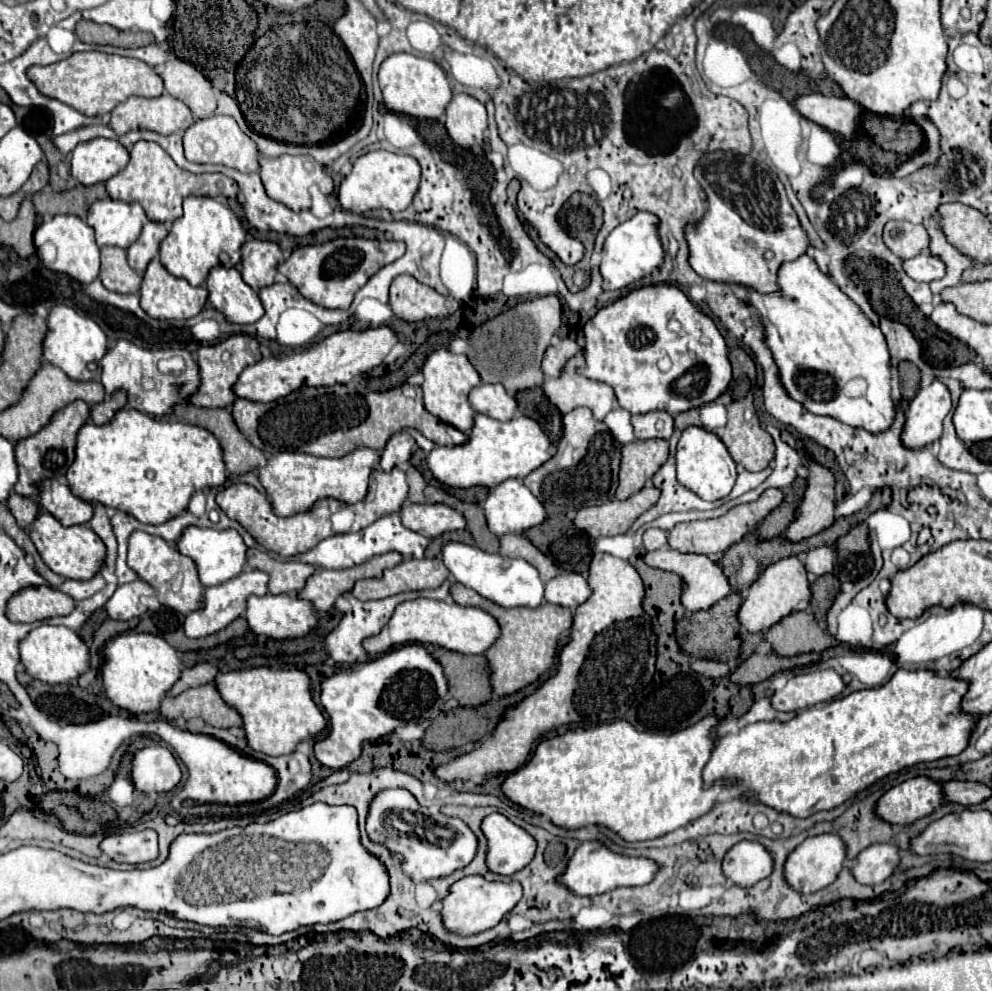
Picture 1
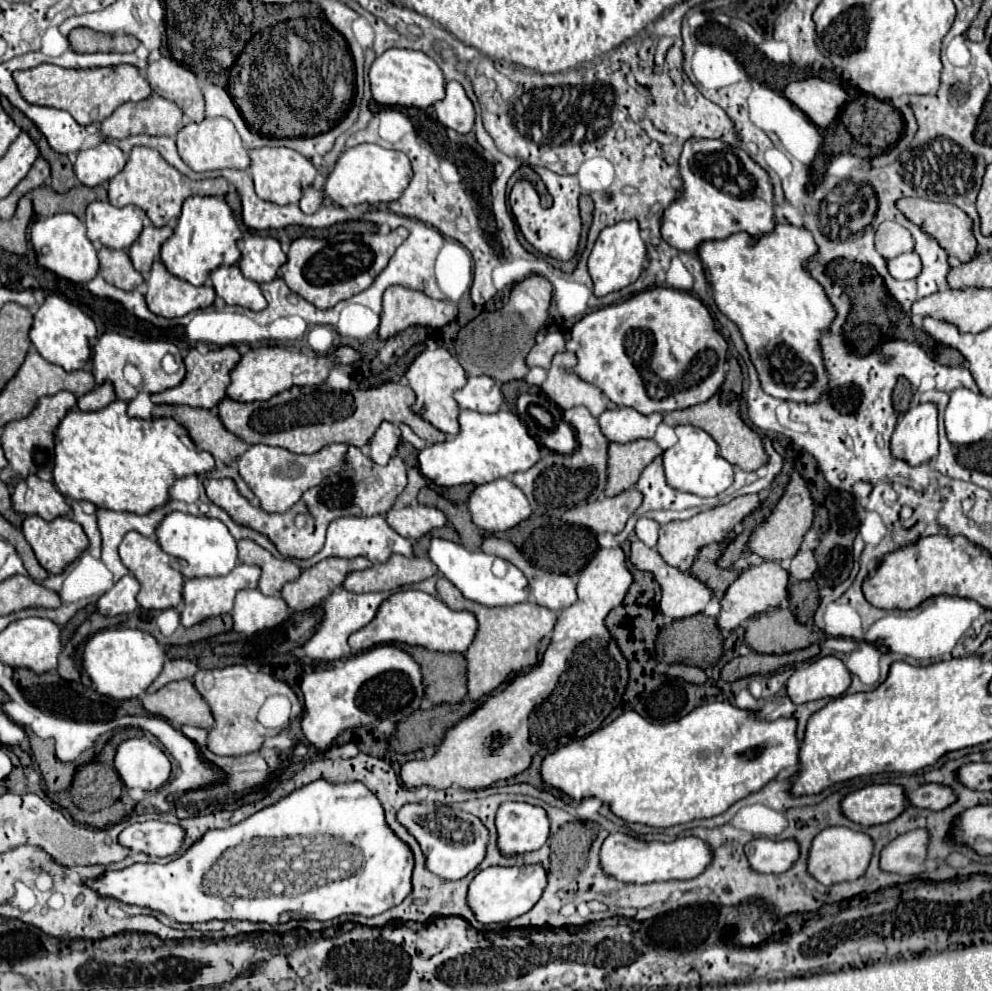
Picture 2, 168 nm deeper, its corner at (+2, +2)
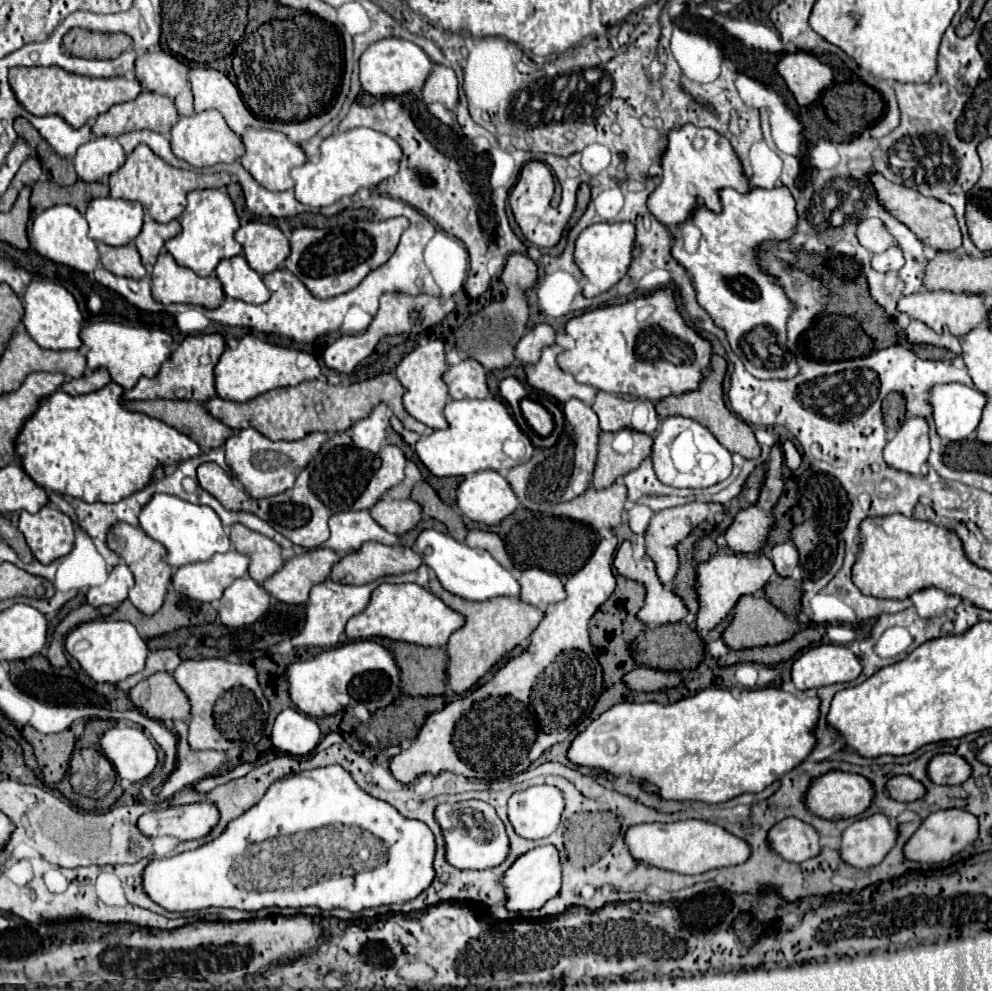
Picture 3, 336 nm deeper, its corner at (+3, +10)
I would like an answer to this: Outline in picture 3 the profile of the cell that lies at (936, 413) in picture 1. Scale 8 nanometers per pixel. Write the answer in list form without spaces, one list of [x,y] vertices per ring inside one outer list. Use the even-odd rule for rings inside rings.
[[[908,415],[898,427],[896,435],[884,447],[884,459],[900,471],[920,475],[922,465],[930,453],[928,421],[924,417]]]

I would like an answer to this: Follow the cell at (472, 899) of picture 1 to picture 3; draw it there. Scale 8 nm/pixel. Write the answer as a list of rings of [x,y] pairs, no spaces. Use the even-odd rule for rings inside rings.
[[[544,845],[534,847],[528,853],[516,857],[516,861],[502,875],[502,887],[506,891],[506,909],[508,911],[532,911],[540,909],[548,899],[552,899],[560,889],[560,857],[556,847]]]

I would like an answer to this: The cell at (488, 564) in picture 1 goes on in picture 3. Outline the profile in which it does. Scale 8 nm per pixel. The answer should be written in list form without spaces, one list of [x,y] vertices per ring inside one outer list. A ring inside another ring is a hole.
[[[436,529],[422,531],[414,543],[414,549],[422,555],[424,563],[436,573],[442,587],[462,599],[486,601],[498,595],[520,595],[520,583],[516,581],[516,577],[484,549],[468,547],[466,543],[460,543],[454,537],[444,535]]]

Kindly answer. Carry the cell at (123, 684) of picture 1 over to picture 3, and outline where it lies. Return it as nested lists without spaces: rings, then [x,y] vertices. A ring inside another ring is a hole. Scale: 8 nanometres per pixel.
[[[88,621],[76,627],[66,637],[66,651],[80,663],[80,667],[98,683],[120,683],[126,677],[144,669],[148,659],[148,643],[138,635],[128,621]]]

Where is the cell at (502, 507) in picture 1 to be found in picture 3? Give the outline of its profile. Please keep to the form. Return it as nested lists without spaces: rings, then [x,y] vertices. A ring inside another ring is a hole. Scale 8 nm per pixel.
[[[478,471],[468,475],[458,487],[458,509],[472,521],[498,525],[518,507],[518,497],[498,471]]]

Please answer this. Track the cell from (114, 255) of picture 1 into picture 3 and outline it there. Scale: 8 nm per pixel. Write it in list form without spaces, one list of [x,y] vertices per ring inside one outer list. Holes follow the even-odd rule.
[[[98,243],[98,253],[102,267],[114,275],[130,277],[130,279],[142,279],[146,275],[146,269],[140,261],[134,243],[122,247],[110,247],[106,243]]]

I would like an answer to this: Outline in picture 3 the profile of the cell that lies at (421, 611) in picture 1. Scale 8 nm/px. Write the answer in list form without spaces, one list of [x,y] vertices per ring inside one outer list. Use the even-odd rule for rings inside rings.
[[[382,583],[376,587],[376,591],[372,593],[372,599],[368,603],[368,607],[360,613],[354,615],[348,625],[346,625],[346,635],[350,639],[370,639],[370,637],[388,637],[394,641],[406,641],[406,643],[414,643],[414,645],[426,645],[426,647],[446,647],[450,635],[454,631],[458,631],[464,625],[464,615],[454,611],[452,607],[448,607],[442,599],[438,599],[436,595],[432,595],[428,589],[416,585],[416,583],[402,583],[402,585],[392,585],[392,583]]]

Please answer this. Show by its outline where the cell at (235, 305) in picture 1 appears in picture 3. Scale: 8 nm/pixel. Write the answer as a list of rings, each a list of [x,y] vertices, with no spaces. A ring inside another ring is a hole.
[[[244,255],[222,259],[216,267],[216,277],[220,279],[228,297],[240,299],[244,303],[264,303],[270,297],[270,293],[266,295],[262,277],[246,263]]]

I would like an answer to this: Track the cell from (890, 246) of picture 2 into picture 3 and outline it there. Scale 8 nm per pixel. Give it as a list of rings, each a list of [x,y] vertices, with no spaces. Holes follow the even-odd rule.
[[[862,219],[858,225],[858,241],[872,253],[882,253],[894,245],[892,233],[880,219]]]

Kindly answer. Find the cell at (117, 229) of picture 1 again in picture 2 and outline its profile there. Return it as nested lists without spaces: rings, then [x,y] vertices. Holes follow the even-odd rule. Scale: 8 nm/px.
[[[93,201],[87,207],[87,237],[109,249],[129,249],[141,235],[143,211],[135,205],[115,207],[109,201]]]

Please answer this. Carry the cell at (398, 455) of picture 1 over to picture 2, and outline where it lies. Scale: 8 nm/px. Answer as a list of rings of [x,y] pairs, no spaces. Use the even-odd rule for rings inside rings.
[[[383,421],[379,425],[379,429],[375,431],[375,435],[369,441],[369,457],[371,461],[375,461],[377,465],[385,465],[395,453],[397,453],[397,445],[401,441],[401,431],[397,425]]]

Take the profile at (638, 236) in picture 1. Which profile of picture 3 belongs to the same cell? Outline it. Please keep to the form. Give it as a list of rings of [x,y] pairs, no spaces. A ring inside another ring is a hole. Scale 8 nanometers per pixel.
[[[622,221],[622,223],[594,223],[580,233],[580,237],[576,241],[574,259],[576,259],[576,265],[580,267],[580,271],[584,275],[582,293],[586,297],[596,297],[596,295],[608,291],[628,273],[628,267],[632,263],[634,241],[636,241],[636,227],[628,221]]]

